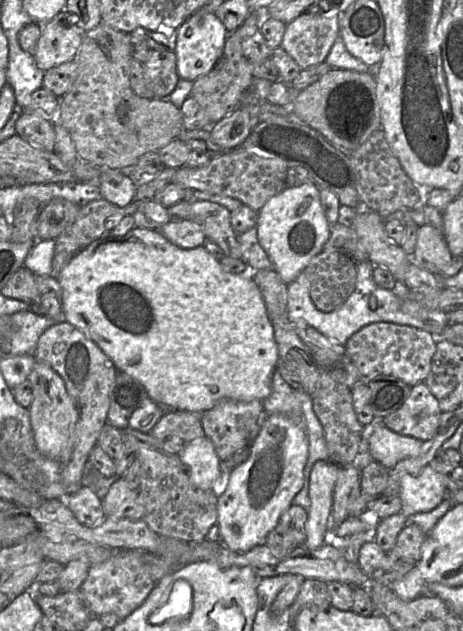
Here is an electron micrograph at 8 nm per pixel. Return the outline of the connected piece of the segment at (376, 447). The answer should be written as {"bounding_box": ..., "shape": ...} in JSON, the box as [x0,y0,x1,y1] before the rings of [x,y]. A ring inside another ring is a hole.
{"bounding_box":[368,421,422,468],"shape":[[[381,421],[369,435],[368,446],[373,461],[383,467],[393,468],[400,461],[416,456],[421,449],[422,441],[397,434]]]}

